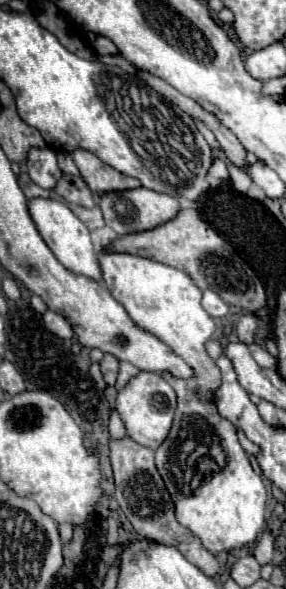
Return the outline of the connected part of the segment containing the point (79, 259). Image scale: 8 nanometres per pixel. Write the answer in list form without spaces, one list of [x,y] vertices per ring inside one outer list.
[[[33,198],[33,200],[29,200],[29,212],[31,212],[31,218],[33,218],[41,238],[47,242],[47,246],[59,258],[59,262],[63,262],[63,266],[67,266],[67,270],[71,270],[73,274],[83,274],[95,282],[103,282],[101,280],[103,274],[101,274],[97,254],[95,254],[91,238],[89,238],[89,230],[65,204],[59,204],[57,200]]]

